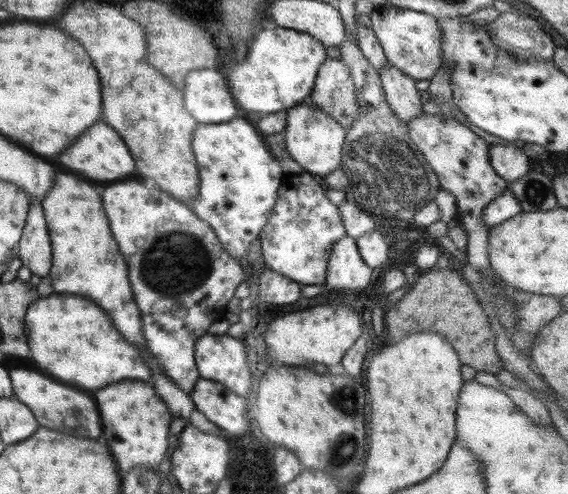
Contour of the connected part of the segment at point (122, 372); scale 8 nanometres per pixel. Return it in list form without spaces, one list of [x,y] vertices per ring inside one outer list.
[[[58,293],[34,301],[24,317],[24,335],[34,365],[58,381],[84,389],[100,389],[122,379],[152,381],[145,353],[135,345],[126,343],[112,327],[108,315],[88,299]]]

